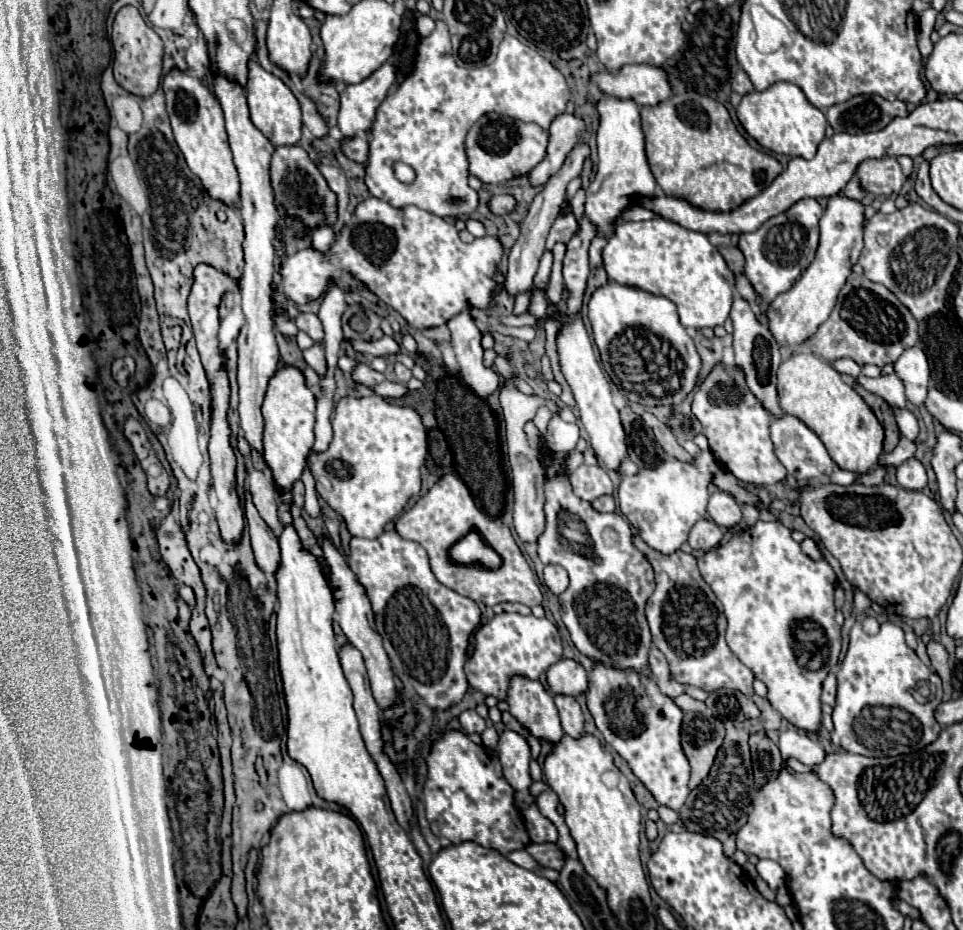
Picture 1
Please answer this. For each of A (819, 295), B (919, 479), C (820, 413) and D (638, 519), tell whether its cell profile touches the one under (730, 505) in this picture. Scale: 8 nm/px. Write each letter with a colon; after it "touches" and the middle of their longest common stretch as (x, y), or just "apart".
A: apart
B: apart
C: apart
D: touches (707, 505)

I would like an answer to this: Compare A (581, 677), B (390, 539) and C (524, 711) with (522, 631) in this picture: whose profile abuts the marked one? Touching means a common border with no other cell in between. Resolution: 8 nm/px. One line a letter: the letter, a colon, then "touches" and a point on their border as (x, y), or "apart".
A: touches (553, 664)
B: touches (464, 671)
C: touches (514, 677)

